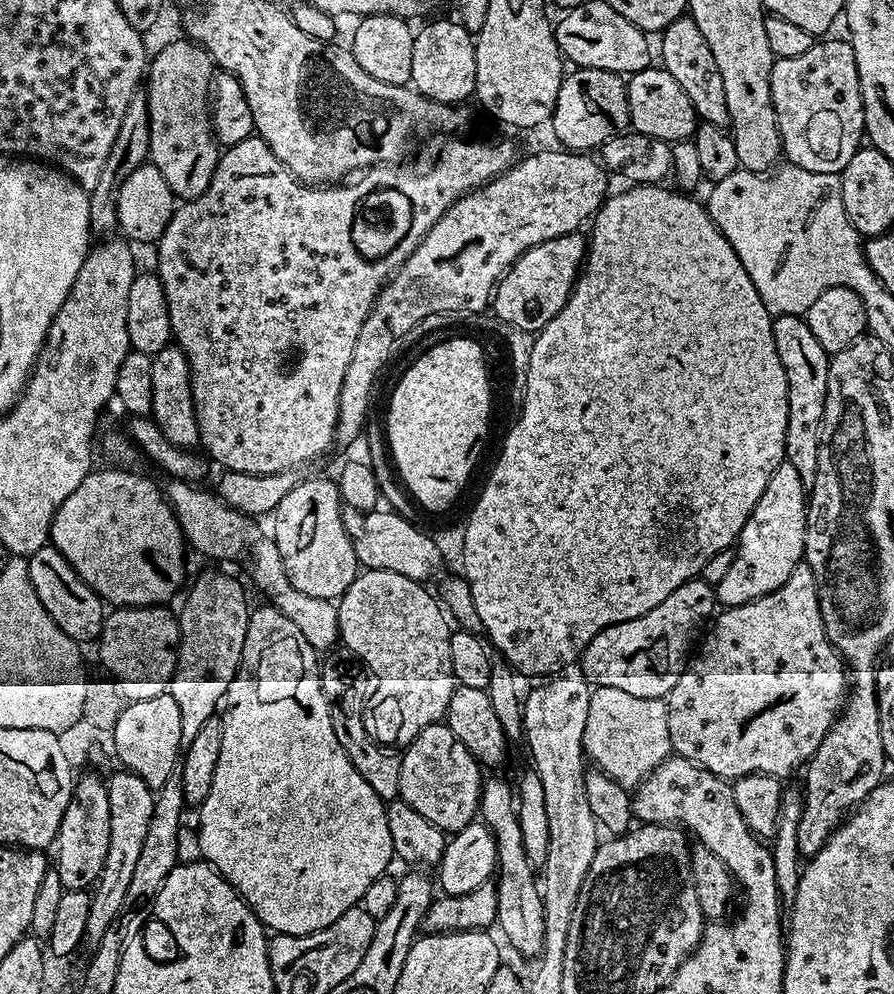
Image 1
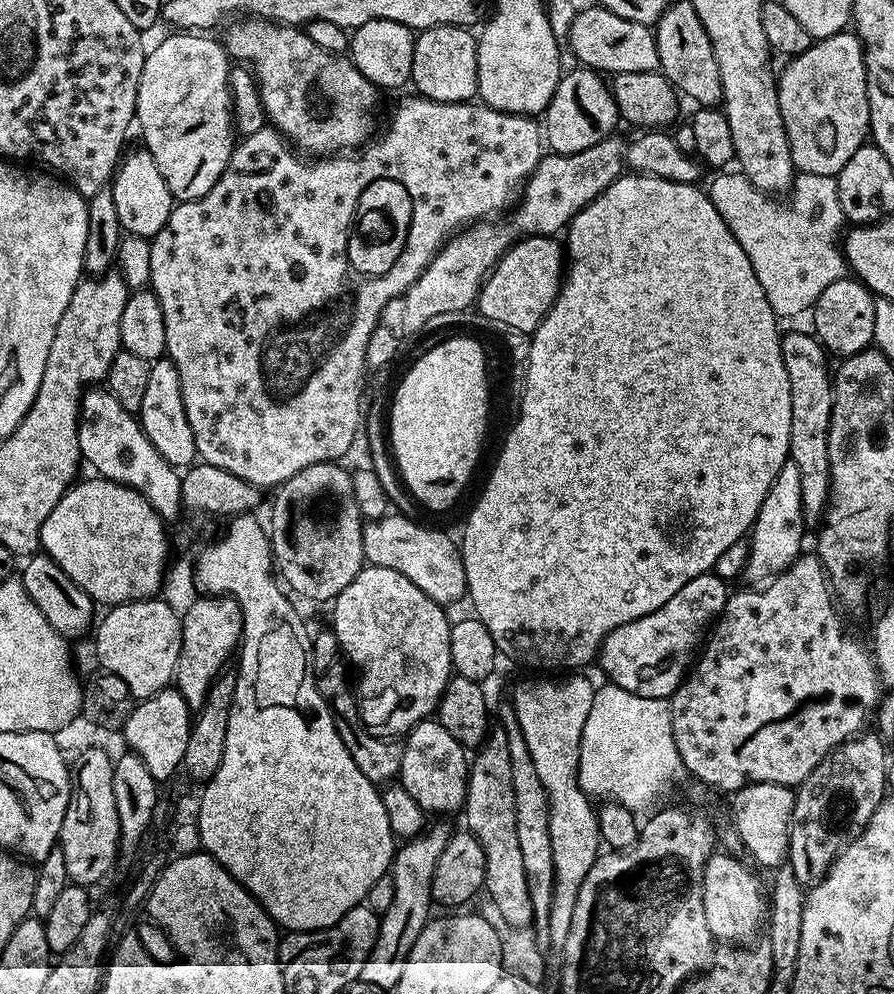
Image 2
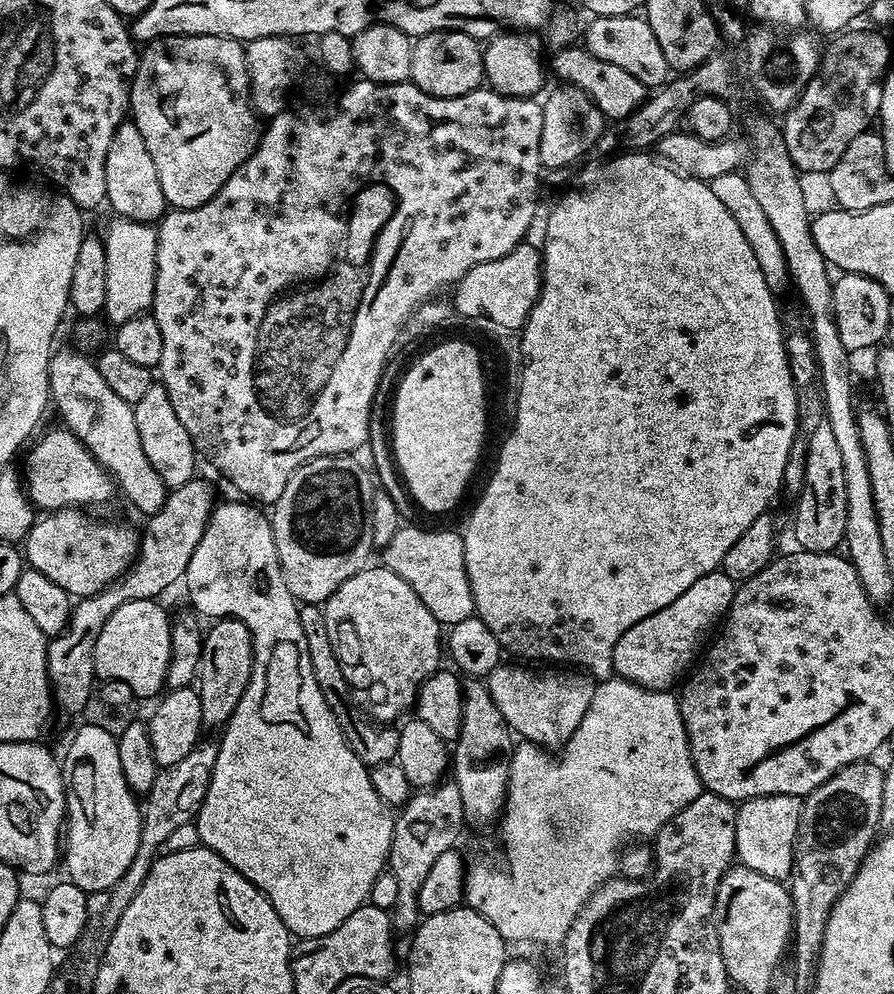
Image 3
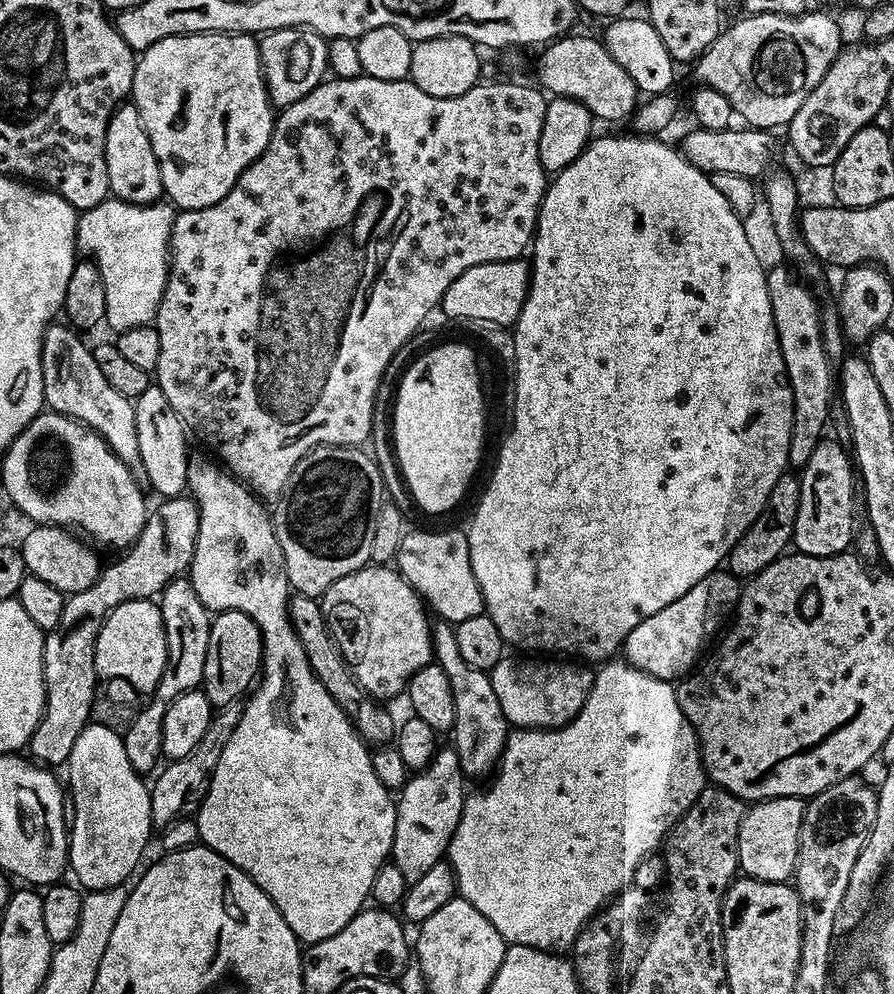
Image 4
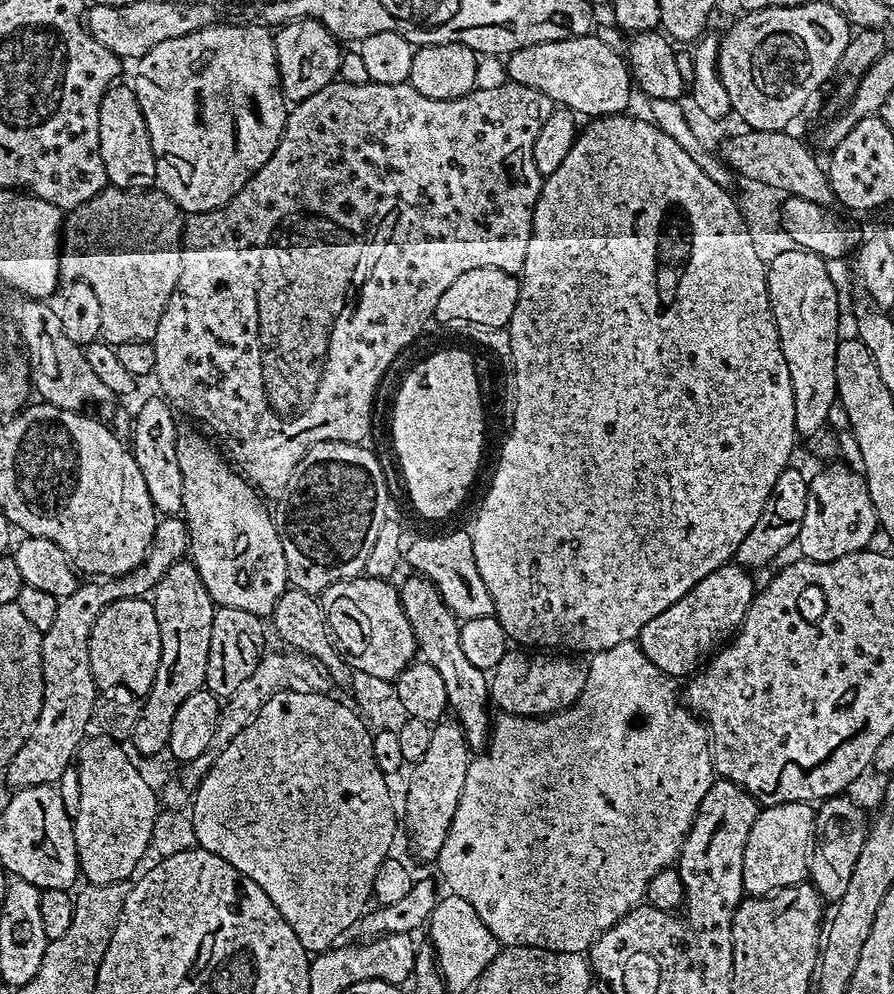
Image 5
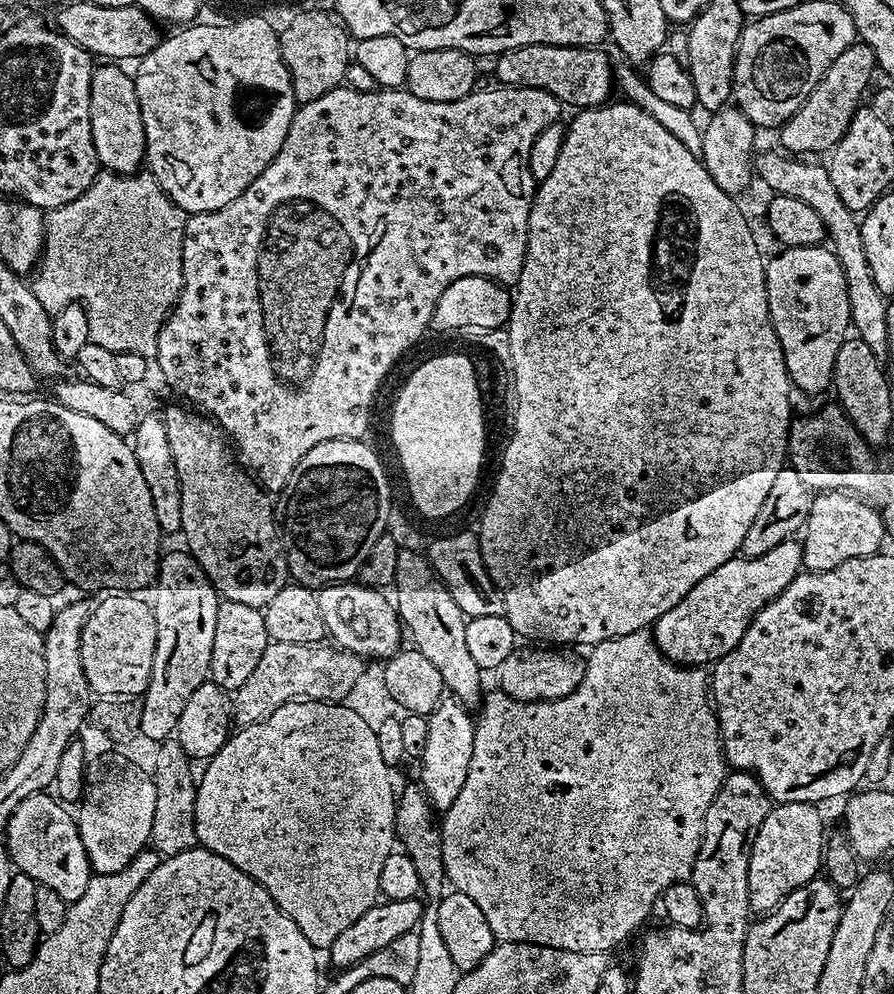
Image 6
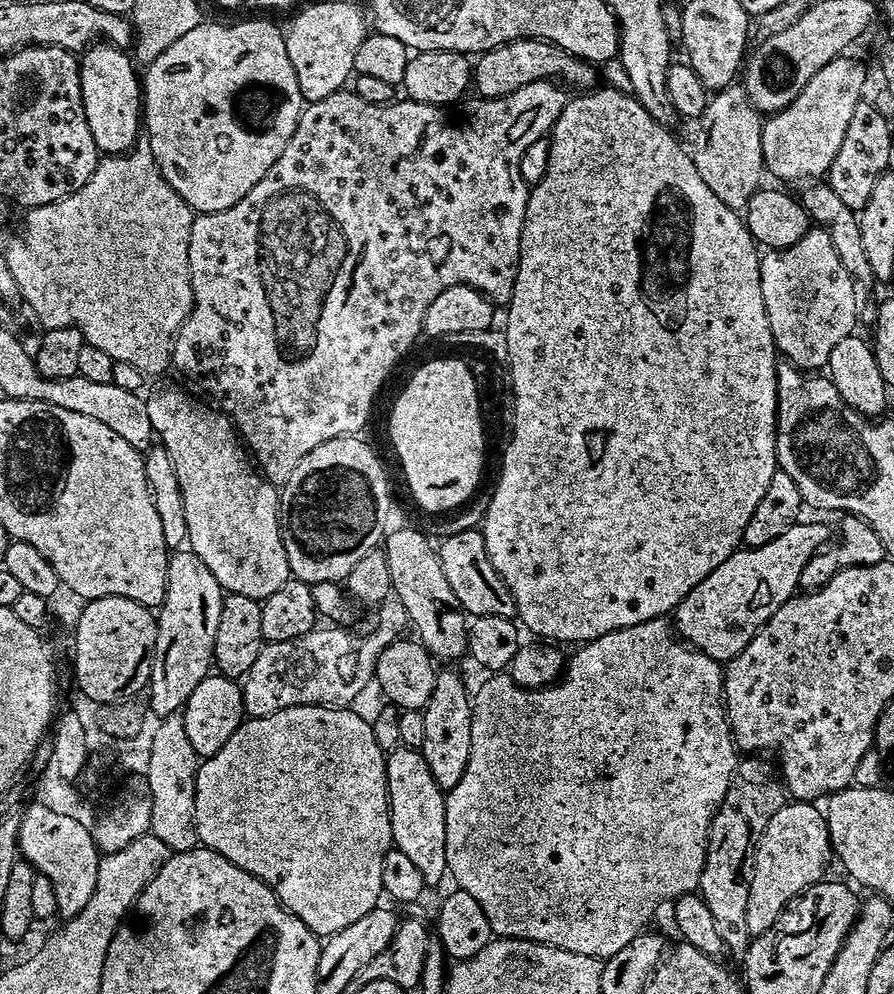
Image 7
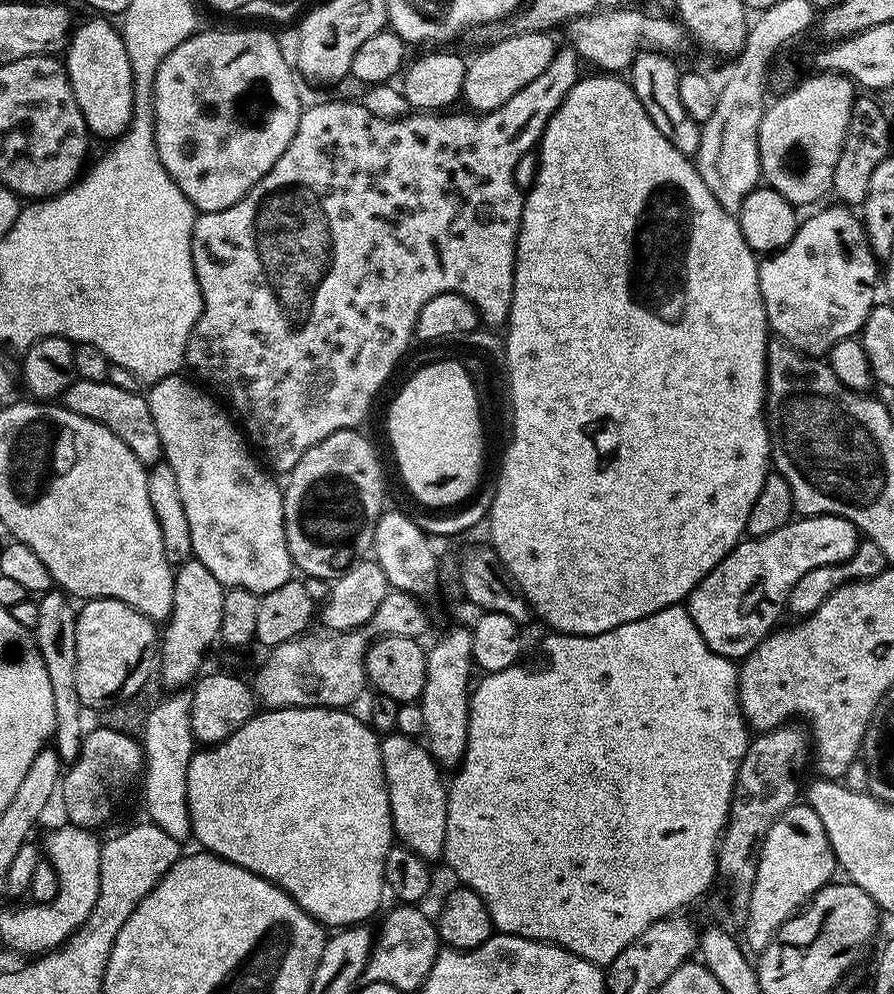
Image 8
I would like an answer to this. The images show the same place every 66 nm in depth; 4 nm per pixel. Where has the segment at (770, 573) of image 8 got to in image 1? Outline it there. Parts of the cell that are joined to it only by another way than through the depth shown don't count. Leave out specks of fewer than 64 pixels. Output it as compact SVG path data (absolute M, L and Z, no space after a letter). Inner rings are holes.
M703 578L688 580L678 586L666 602L642 614L642 618L630 618L630 622L606 626L606 630L599 632L584 647L578 661L579 671L592 686L626 690L626 694L634 694L634 698L664 700L670 690L674 690L674 682L678 682L693 655L692 639L696 636L696 628L703 629L717 608L713 585Z

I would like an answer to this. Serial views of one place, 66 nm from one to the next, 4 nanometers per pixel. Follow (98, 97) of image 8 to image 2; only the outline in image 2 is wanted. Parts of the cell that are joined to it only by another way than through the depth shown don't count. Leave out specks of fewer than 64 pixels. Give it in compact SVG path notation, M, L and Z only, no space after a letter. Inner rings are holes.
M147 150L139 151L129 151L121 159L110 181L110 187L121 229L130 236L151 238L158 234L158 230L162 230L162 226L166 226L166 218L170 218L174 207L174 197L166 186L166 178L162 178L154 158Z

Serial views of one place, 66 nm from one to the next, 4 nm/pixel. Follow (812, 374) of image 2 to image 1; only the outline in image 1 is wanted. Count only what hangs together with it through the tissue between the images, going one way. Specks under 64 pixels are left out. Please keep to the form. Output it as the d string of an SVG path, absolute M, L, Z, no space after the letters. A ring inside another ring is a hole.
M804 316L775 317L772 329L774 330L774 350L778 350L782 370L786 370L786 386L788 387L784 459L790 466L794 466L794 470L798 470L798 478L802 478L804 485L811 486L818 474L818 446L822 434L822 414L826 414L826 382L828 381L830 353L822 350L822 346L818 346L818 338L810 334L810 326Z

